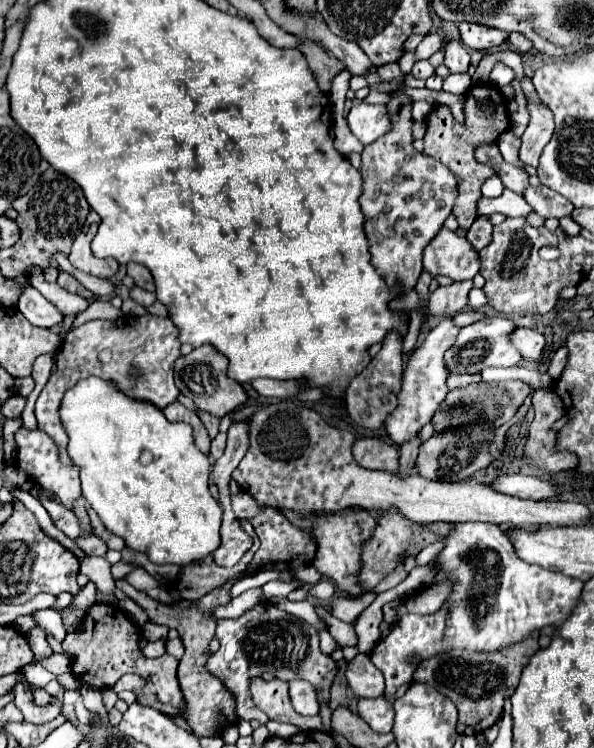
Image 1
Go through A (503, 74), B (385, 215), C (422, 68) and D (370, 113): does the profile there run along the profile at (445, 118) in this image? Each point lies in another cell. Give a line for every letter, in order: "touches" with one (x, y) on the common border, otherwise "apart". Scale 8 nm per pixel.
A: touches (494, 85)
B: touches (450, 171)
C: apart
D: apart

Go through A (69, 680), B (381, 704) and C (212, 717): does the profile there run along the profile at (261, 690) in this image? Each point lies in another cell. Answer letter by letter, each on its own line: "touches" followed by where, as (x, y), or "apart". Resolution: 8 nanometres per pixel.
A: apart
B: apart
C: apart

